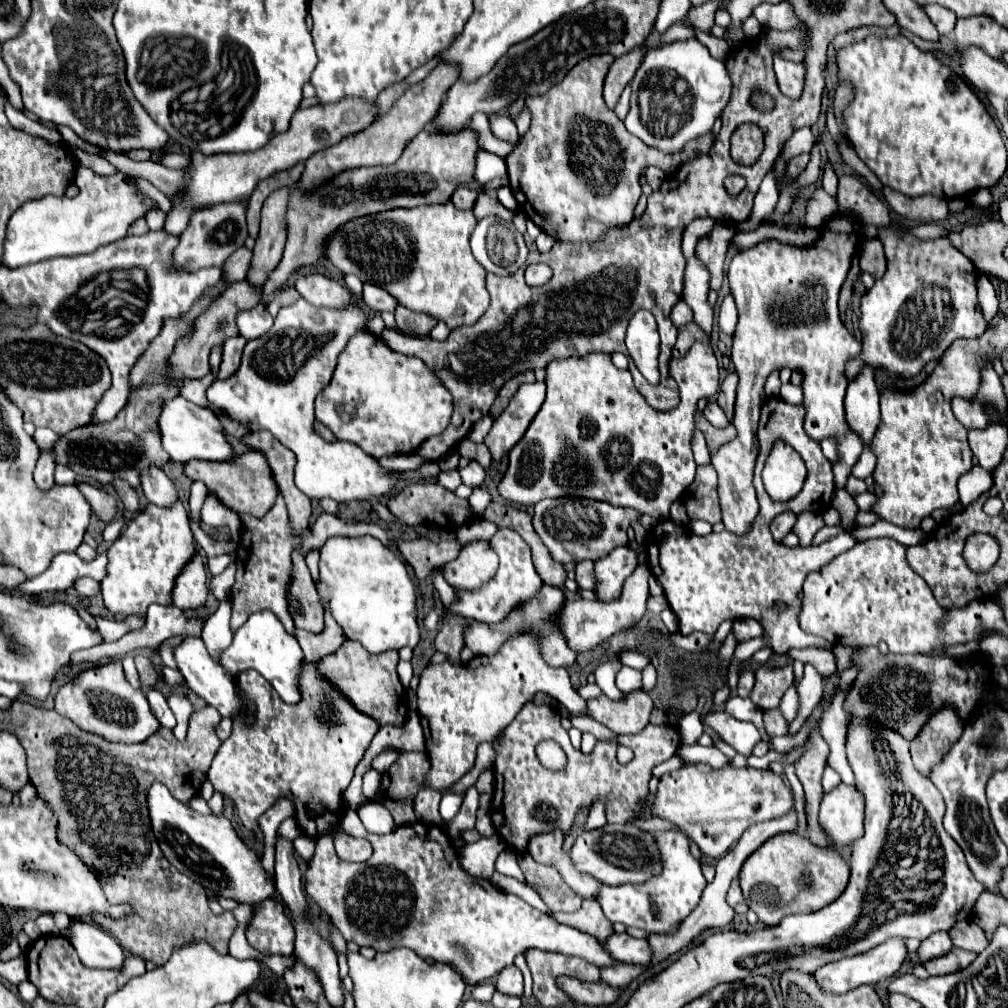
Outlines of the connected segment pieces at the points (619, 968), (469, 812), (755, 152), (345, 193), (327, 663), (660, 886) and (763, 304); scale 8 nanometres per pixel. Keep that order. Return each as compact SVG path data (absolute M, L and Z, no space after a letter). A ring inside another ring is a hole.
M615 962L609 968L601 970L601 980L617 986L617 988L625 988L633 978L637 978L645 968L643 966L631 966L631 964L623 964L623 962Z
M471 786L465 794L465 800L461 804L459 814L455 816L455 820L449 824L449 836L459 838L459 832L465 828L473 828L475 826L475 812L479 808L479 794L475 790L475 786Z
M741 124L731 136L731 156L739 164L753 164L763 150L763 136L755 124Z
M463 130L457 134L421 132L405 146L401 158L391 166L347 170L315 190L311 196L295 192L287 212L287 246L279 266L263 284L263 304L269 302L271 294L281 288L297 268L313 266L325 256L327 240L341 228L341 224L391 208L413 208L435 202L443 204L451 198L459 184L471 186L475 182L475 158L479 150L479 134L473 130Z
M345 640L339 650L327 654L321 664L319 672L329 678L361 712L367 712L371 718L379 720L379 724L401 724L407 718L407 692L397 676L397 662L399 656L395 650L387 650L381 654L371 654L363 648L363 644Z
M655 832L661 856L663 856L663 872L651 878L645 884L623 884L623 886L603 886L599 890L599 904L605 916L611 922L623 922L625 926L635 926L647 932L665 934L675 922L687 918L691 910L699 904L701 892L707 886L699 860L691 854L691 846L685 834L681 832ZM657 904L657 914L653 914L651 906Z
M827 224L817 228L817 240L813 242L813 246L799 248L769 238L747 250L737 252L731 260L727 278L739 310L739 322L733 334L731 350L731 360L735 364L735 370L739 372L733 416L733 424L737 426L737 438L723 444L711 456L711 464L715 466L719 476L717 492L723 524L729 532L747 533L759 512L753 486L753 466L757 458L755 428L759 422L759 408L765 400L763 384L771 370L779 370L783 366L789 366L791 370L803 370L803 392L807 410L805 432L815 442L821 442L823 438L835 438L837 462L833 462L833 474L835 478L839 478L839 488L847 484L851 468L863 452L863 440L857 432L849 428L843 404L845 390L849 384L845 376L845 364L859 356L861 342L853 334L849 334L837 310L839 290L847 278L859 242L861 238L857 224L853 224L851 232L839 232L833 224ZM807 280L815 280L815 284L823 284L823 288L827 288L827 300L823 300L823 320L815 320L815 324L799 324L799 328L779 328L779 324L771 320L771 312L767 312L767 308L771 308L771 304L783 304L783 300L795 300L795 296L799 296L799 288L803 288Z

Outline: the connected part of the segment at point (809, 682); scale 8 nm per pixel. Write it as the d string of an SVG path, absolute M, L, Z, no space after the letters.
M805 666L805 674L803 674L801 682L797 684L797 692L799 692L799 714L789 724L788 735L793 735L800 730L803 722L807 720L807 716L813 712L813 708L819 704L819 700L823 696L823 678L819 676L819 672L813 666Z

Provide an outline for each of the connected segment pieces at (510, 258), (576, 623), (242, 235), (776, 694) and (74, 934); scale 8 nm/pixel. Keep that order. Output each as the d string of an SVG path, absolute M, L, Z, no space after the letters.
M487 216L477 222L471 234L471 248L479 264L499 276L509 276L521 268L529 252L523 234L519 234L511 222L499 220L497 216Z
M647 564L639 566L627 580L623 586L623 592L619 598L611 600L611 602L591 602L591 600L567 600L561 618L559 618L559 628L563 630L563 634L567 636L571 648L575 648L577 654L597 646L599 642L607 640L617 632L623 632L627 628L631 628L631 624L637 624L643 618L646 612L646 603L649 597L649 586L647 586Z
M231 202L231 204L219 204L211 208L195 210L191 216L191 224L181 234L177 248L173 250L171 268L173 272L187 270L195 272L207 266L223 266L225 260L245 244L247 238L247 220L245 220L247 206L243 202Z
M761 666L755 672L755 688L749 698L761 710L778 708L781 696L793 684L793 680L795 680L793 666L773 668L773 670Z
M91 922L71 924L71 944L85 966L119 970L125 962L121 944L109 932Z

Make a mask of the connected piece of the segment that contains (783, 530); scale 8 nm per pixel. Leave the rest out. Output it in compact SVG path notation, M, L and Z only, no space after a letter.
M791 510L781 512L781 514L779 514L777 518L773 518L773 522L771 522L771 534L773 534L773 538L775 538L777 542L781 542L781 538L783 538L787 532L791 532L793 524L795 524L795 514L793 514Z

